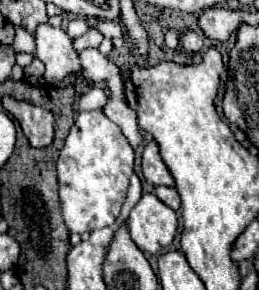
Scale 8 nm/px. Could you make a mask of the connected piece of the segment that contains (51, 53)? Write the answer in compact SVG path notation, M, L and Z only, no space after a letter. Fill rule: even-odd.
M38 23L36 27L36 57L46 65L46 81L56 85L68 73L80 73L80 61L72 47L70 37L60 27L52 27L50 23Z

